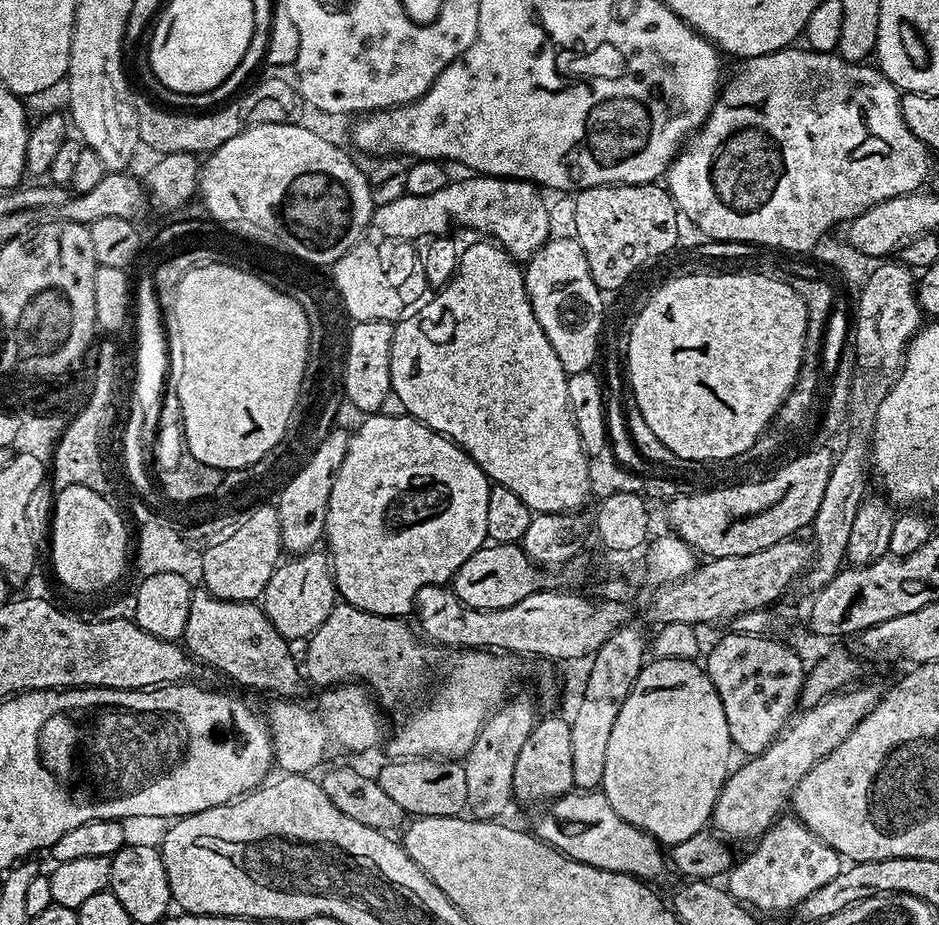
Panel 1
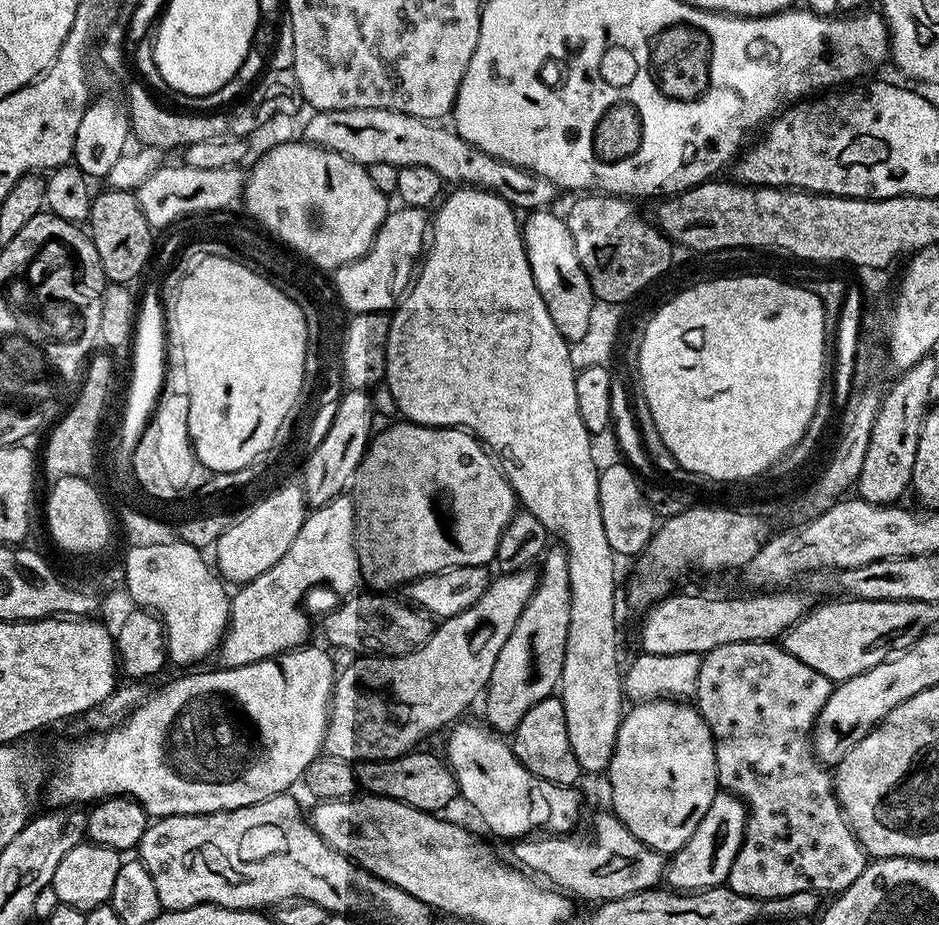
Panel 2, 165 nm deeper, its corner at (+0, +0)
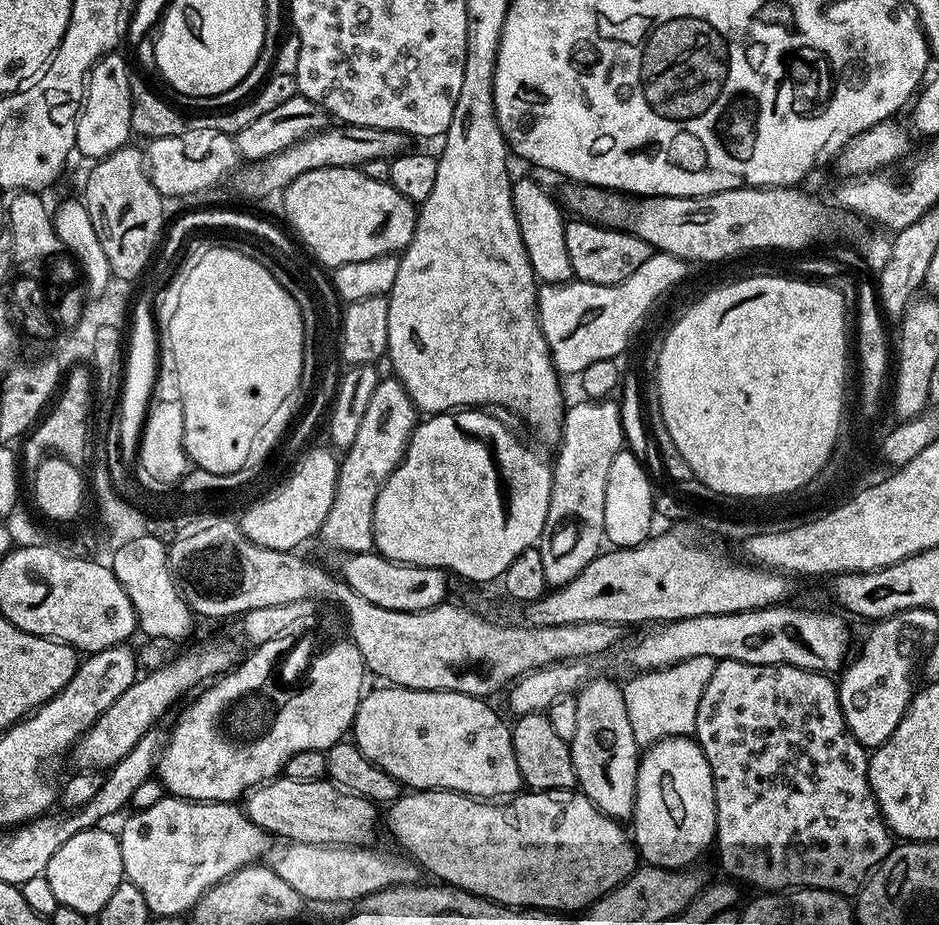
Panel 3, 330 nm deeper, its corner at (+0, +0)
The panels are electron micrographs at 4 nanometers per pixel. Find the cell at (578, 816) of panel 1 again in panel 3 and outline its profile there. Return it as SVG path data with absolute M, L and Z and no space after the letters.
M380 686L365 691L360 698L360 705L356 711L356 717L352 723L350 733L351 743L356 745L367 760L374 762L386 774L390 774L395 780L408 790L443 790L445 792L460 792L464 796L475 796L477 798L511 798L521 791L522 781L518 770L518 758L514 758L514 746L512 745L512 729L504 720L491 708L487 699L471 696L470 694L458 694L457 692L431 692L430 690L414 690L413 688L398 688L395 686Z

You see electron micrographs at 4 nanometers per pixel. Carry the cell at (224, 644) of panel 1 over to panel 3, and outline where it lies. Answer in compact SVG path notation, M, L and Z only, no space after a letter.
M136 535L132 542L127 542L120 550L114 554L112 572L118 578L118 582L126 590L130 602L136 611L136 623L141 633L145 632L148 638L156 642L164 640L180 640L183 636L188 636L192 632L192 620L194 613L185 602L180 587L176 585L176 580L172 577L172 571L168 568L168 544L156 537Z

